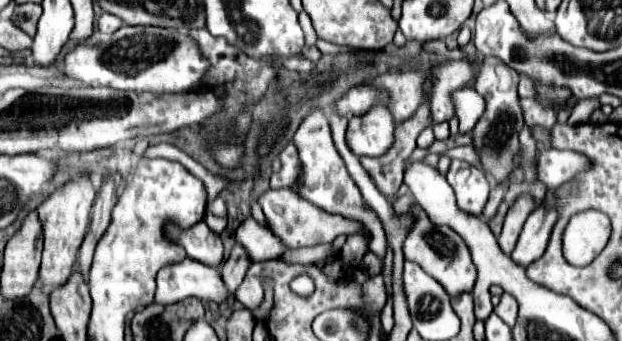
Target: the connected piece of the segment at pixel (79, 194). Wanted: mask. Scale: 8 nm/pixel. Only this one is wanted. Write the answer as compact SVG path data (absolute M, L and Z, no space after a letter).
M78 179L78 181L66 183L64 187L56 189L36 211L42 223L42 235L44 235L40 281L42 281L42 293L46 297L50 297L54 289L64 285L64 281L68 281L68 277L74 271L78 249L88 233L90 209L92 209L94 197L96 197L96 191L92 183L88 179Z

